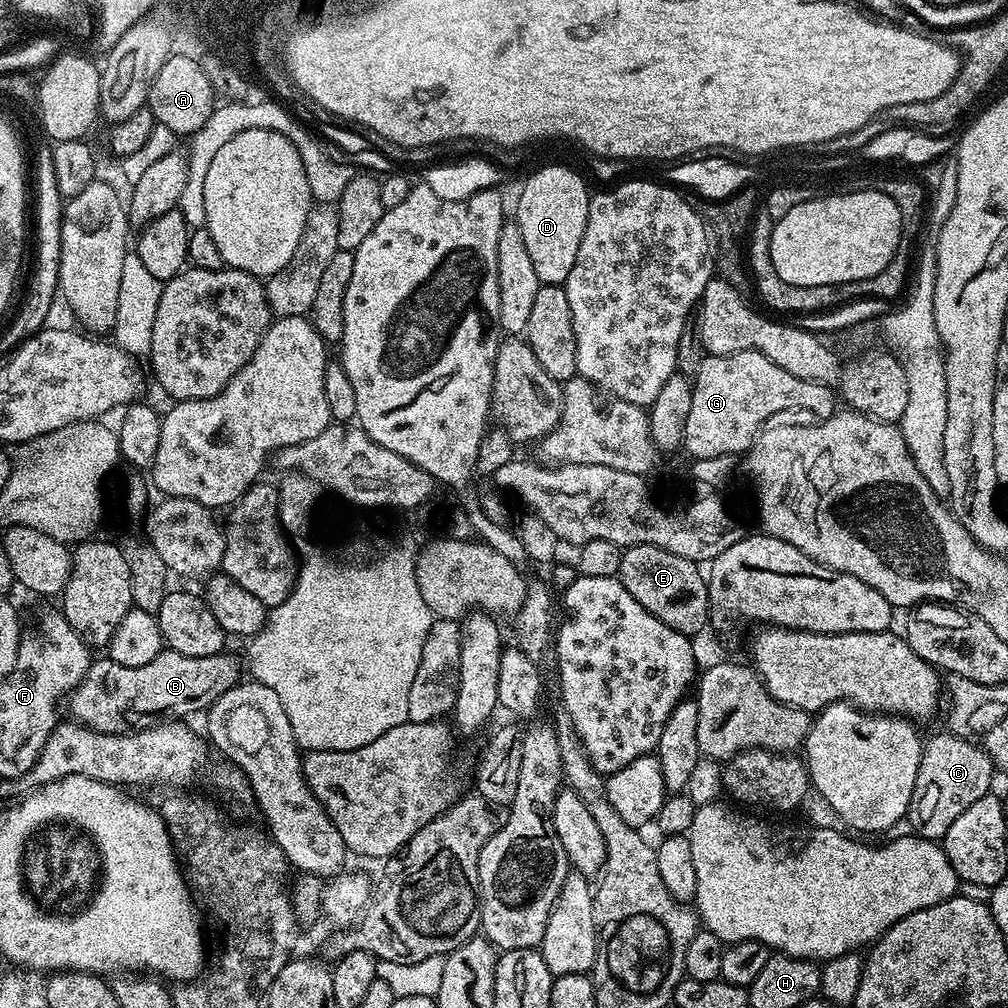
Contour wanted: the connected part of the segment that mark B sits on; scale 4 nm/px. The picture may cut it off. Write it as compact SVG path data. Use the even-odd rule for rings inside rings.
M171 650L158 653L153 661L144 666L122 666L109 658L97 659L88 668L84 680L70 697L72 712L77 721L83 722L95 732L135 732L142 728L151 728L165 718L188 718L191 712L203 713L222 694L241 683L240 660L225 650L210 654L206 658L194 658L178 654Z

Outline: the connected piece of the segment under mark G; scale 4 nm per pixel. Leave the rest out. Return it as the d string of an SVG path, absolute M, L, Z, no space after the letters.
M739 352L729 356L705 355L692 380L690 415L686 418L682 448L696 460L713 460L719 456L731 458L735 452L744 454L752 447L757 437L756 427L770 414L775 414L784 407L790 408L791 405L799 408L801 404L819 409L823 413L833 412L837 400L837 393L829 385L794 378L794 374L786 374L782 366L774 366L774 362L770 362L770 358L766 358L760 352Z

